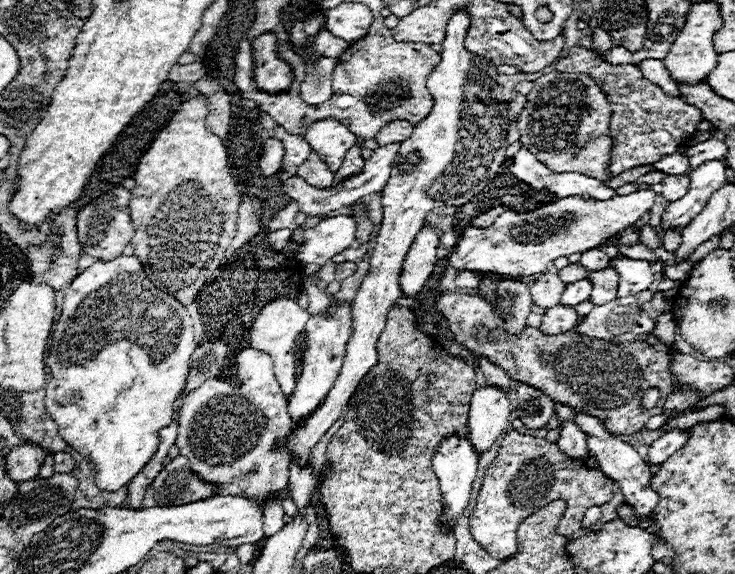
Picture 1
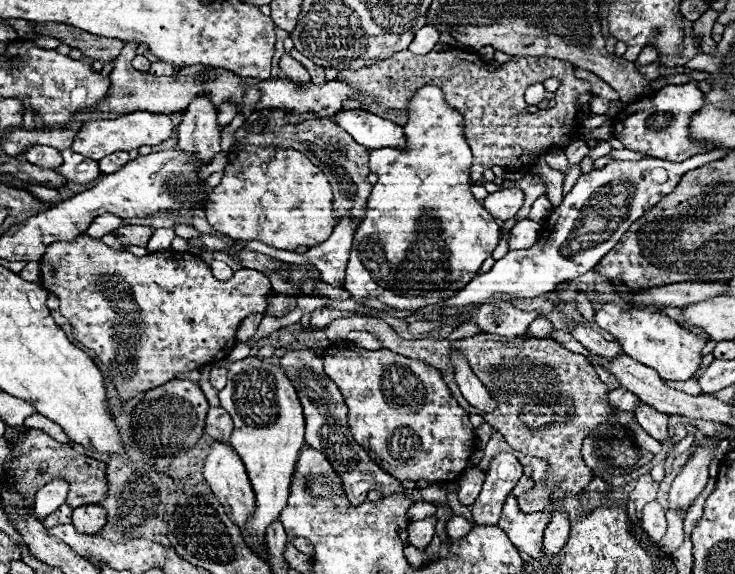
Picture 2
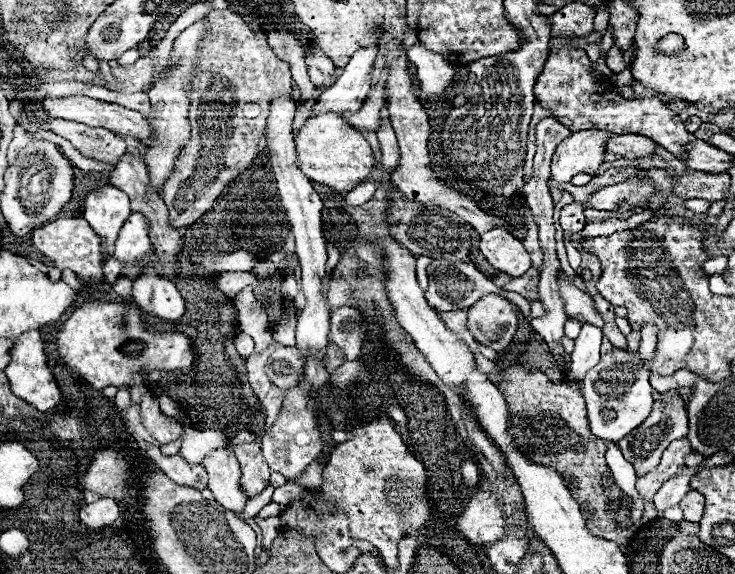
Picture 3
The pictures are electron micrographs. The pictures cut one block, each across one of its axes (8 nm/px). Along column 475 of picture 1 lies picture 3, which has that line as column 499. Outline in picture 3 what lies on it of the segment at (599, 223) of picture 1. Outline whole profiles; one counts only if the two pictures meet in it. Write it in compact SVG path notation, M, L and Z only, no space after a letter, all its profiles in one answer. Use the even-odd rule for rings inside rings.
M502 228L480 234L480 250L498 272L510 274L512 278L522 276L532 266L524 244Z

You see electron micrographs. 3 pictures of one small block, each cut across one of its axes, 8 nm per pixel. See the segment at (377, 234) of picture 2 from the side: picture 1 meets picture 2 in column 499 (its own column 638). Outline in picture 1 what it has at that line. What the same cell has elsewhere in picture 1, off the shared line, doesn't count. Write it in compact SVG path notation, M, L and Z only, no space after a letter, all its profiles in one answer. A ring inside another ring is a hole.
M632 224L632 226L624 228L622 232L618 232L616 236L612 236L612 238L606 240L606 242L608 242L608 244L616 244L614 240L620 242L620 244L626 244L626 246L634 246L634 244L638 244L638 242L640 242L640 226Z

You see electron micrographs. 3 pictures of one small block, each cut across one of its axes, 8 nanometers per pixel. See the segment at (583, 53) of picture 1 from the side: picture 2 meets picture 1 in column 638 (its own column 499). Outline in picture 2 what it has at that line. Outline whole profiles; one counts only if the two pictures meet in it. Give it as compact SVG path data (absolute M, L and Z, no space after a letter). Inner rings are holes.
M458 48L448 52L428 52L428 54L412 54L410 50L400 50L386 58L386 62L376 62L372 66L364 66L356 70L342 70L338 80L358 86L362 94L374 94L378 102L374 104L360 104L356 100L342 102L342 110L360 108L380 118L406 124L408 114L406 106L410 98L414 98L416 90L426 84L440 86L444 90L444 100L450 108L458 110L464 118L464 138L472 148L474 164L470 168L470 180L480 182L482 172L492 166L506 166L506 168L522 168L530 166L530 154L554 148L566 148L570 142L578 140L580 136L580 122L576 118L576 98L584 92L592 90L592 84L586 80L578 80L574 76L574 66L568 62L560 62L558 58L520 58L514 56L510 62L502 64L500 70L490 72L484 68L486 62L476 52L462 52ZM546 78L560 78L562 86L556 90L556 106L546 108L544 112L528 114L524 102L524 90L530 84L544 82Z

